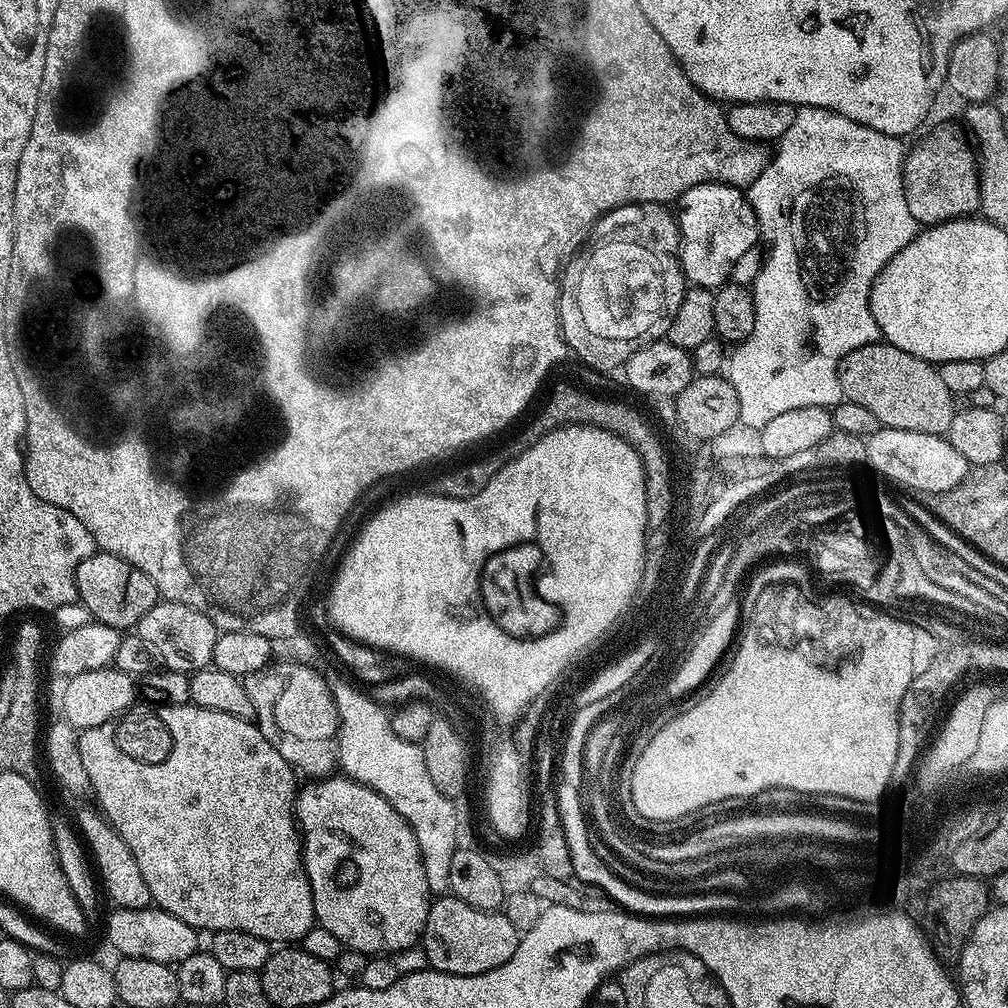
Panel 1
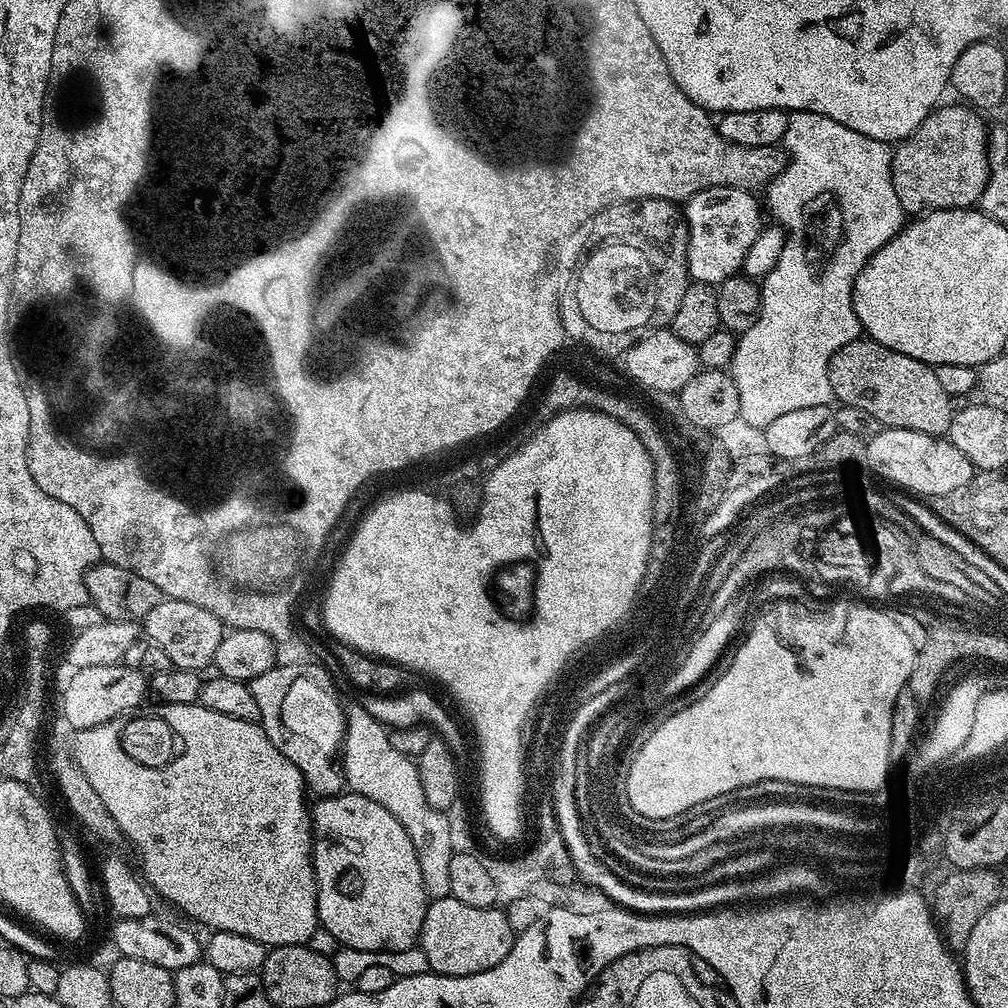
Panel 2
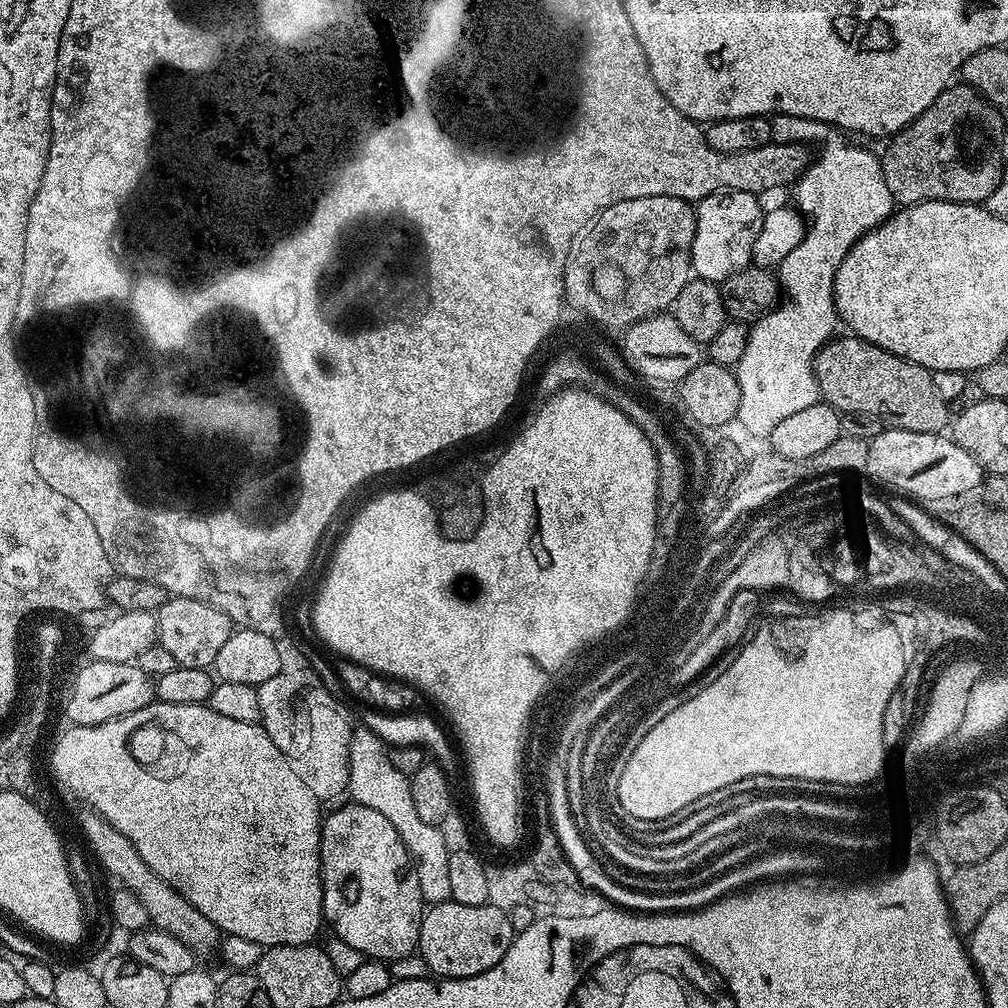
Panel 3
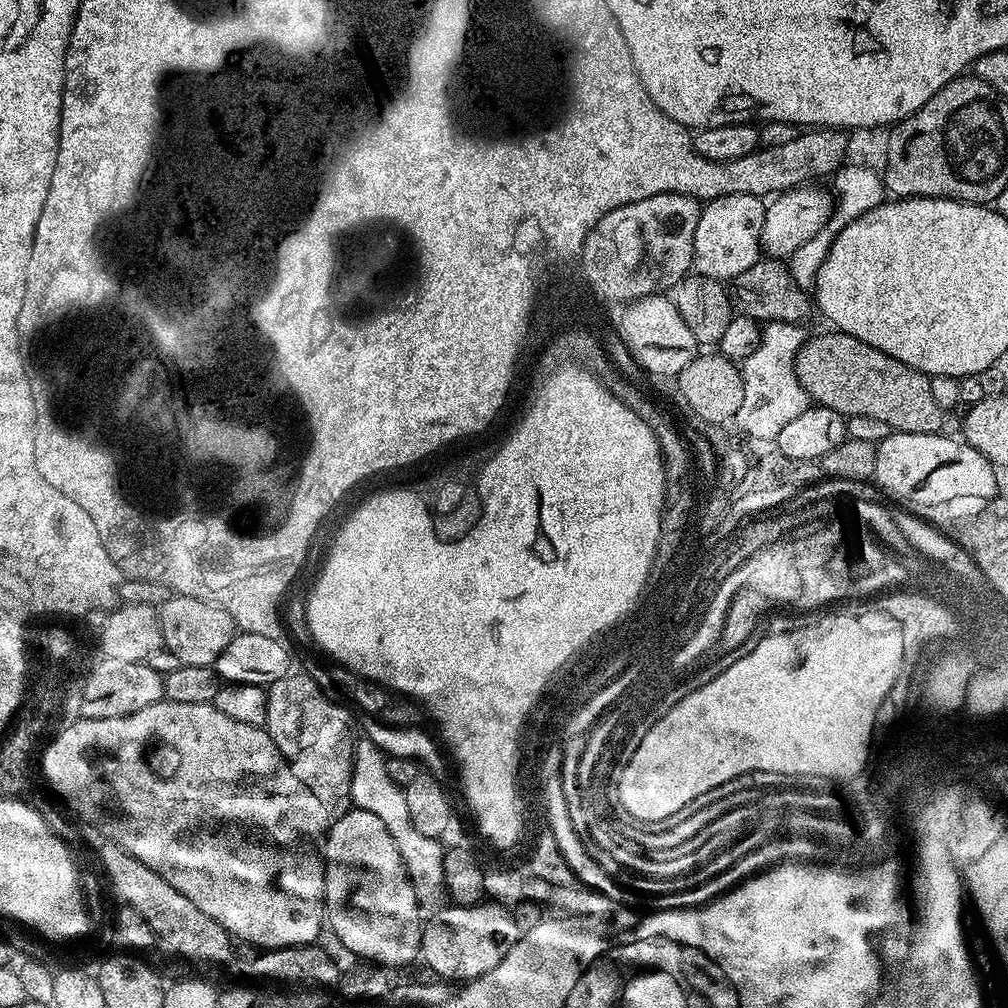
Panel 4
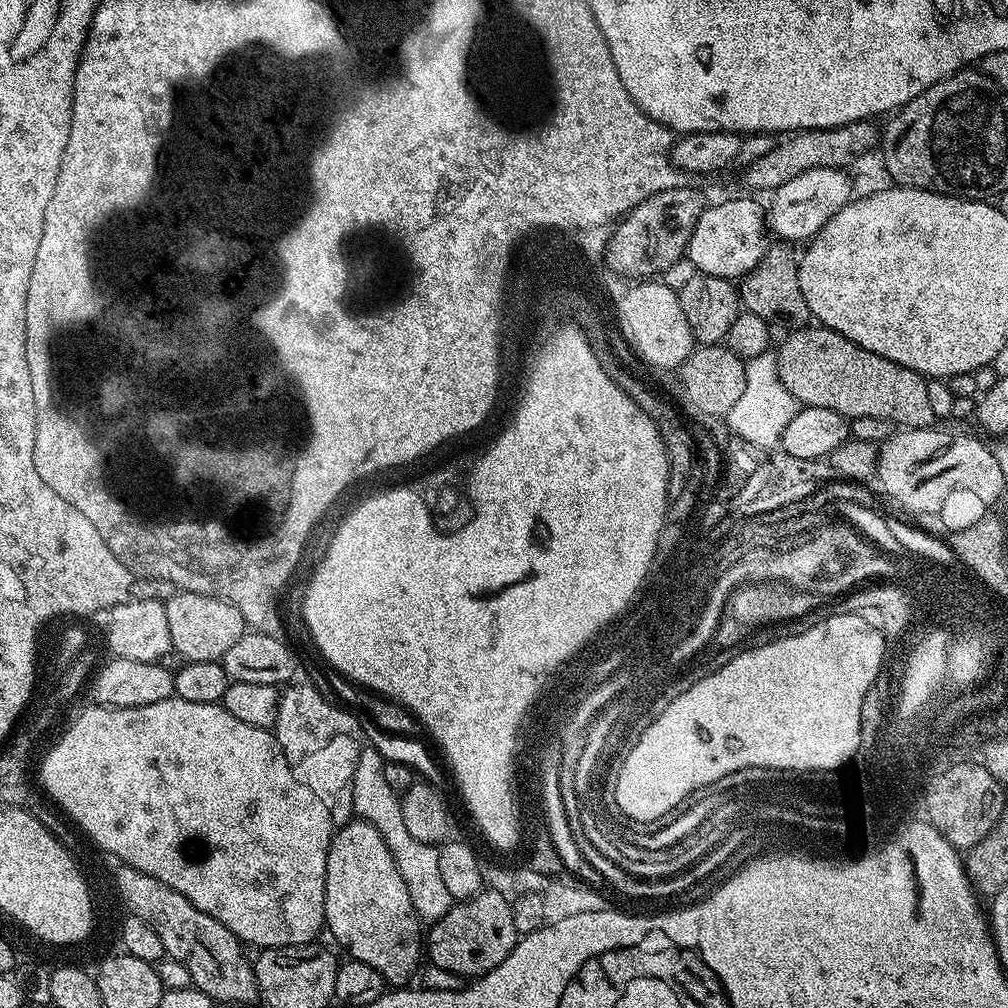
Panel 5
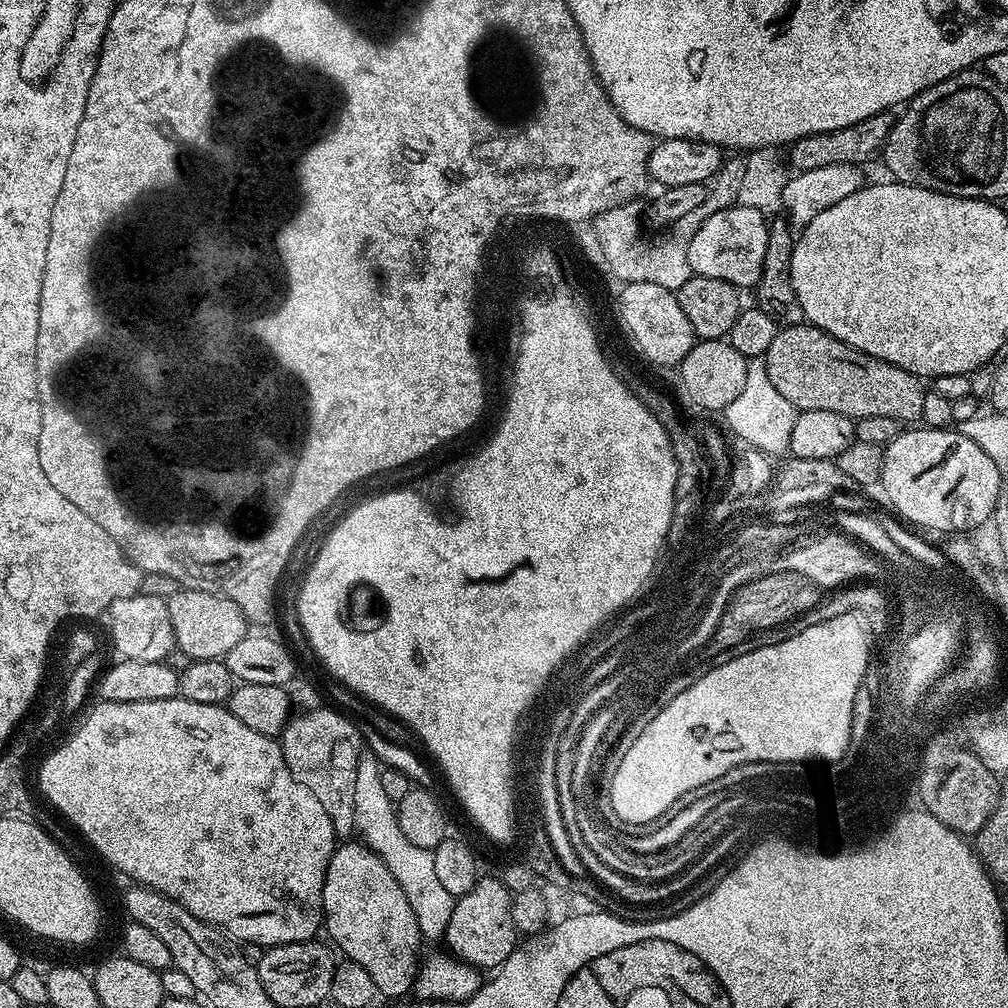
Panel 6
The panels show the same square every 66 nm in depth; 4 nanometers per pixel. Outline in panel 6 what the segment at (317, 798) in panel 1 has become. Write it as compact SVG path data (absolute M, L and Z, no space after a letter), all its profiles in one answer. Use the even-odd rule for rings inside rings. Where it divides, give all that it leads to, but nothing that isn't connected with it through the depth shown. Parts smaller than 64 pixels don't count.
M344 842L337 847L326 870L322 902L324 903L323 927L326 932L328 928L327 939L337 949L340 947L347 959L358 962L358 966L366 969L366 974L370 974L381 997L404 995L407 997L413 991L416 973L422 963L422 955L420 956L422 937L418 922L414 918L414 910L410 910L410 902L406 902L406 894L402 894L402 886L398 886L390 865L384 859L378 858L378 854L370 851L367 844L352 843Z

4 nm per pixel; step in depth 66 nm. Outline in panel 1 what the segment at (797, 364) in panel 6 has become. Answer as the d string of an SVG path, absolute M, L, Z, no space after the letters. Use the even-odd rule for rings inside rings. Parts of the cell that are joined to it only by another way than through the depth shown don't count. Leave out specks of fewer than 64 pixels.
M887 342L867 344L858 350L850 350L850 354L846 354L846 358L840 361L840 385L845 400L858 402L858 406L872 411L883 427L894 430L914 430L918 434L944 436L950 430L950 422L958 411L957 401L952 392L946 390L946 382L942 382L942 374L937 365L929 360L914 358L914 354L906 354L906 350L898 350L898 346Z

